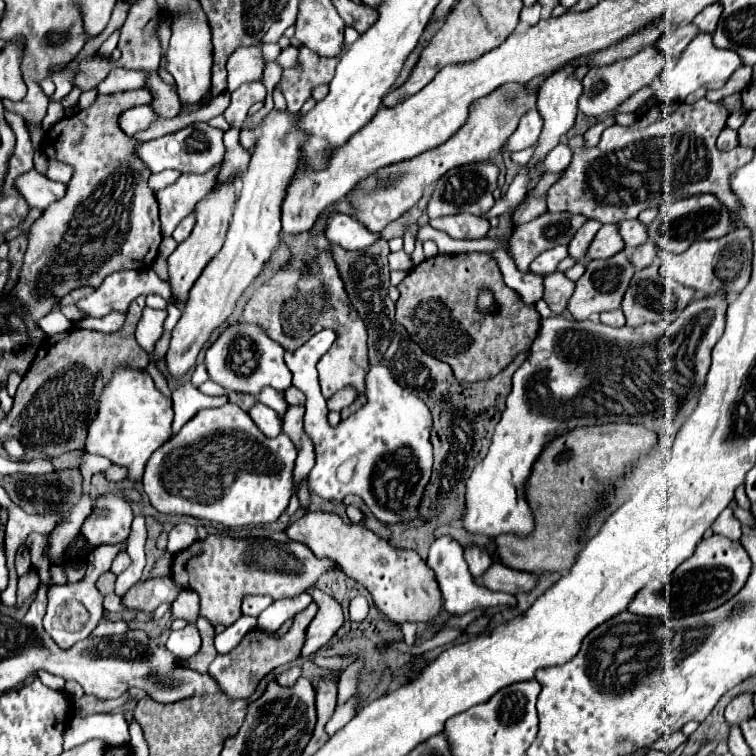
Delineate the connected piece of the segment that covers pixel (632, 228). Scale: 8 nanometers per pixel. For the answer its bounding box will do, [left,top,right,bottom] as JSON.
[618,219,648,249]

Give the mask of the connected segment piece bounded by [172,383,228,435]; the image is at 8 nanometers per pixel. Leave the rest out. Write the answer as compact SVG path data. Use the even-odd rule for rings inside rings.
M186 383L180 385L174 393L172 393L172 401L174 401L174 421L172 421L172 435L176 435L180 431L180 427L200 409L204 407L220 407L228 403L228 396L206 396L202 395L194 385Z

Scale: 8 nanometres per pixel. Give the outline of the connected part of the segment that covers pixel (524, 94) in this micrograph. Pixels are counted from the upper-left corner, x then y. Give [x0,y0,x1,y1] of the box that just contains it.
[348,83,538,231]

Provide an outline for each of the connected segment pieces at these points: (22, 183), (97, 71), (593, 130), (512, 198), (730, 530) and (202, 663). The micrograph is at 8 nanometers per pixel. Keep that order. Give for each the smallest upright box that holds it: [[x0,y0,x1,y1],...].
[[16,169,66,211],[74,57,112,91],[584,115,616,147],[484,173,528,219],[712,507,742,541],[186,617,216,673]]

